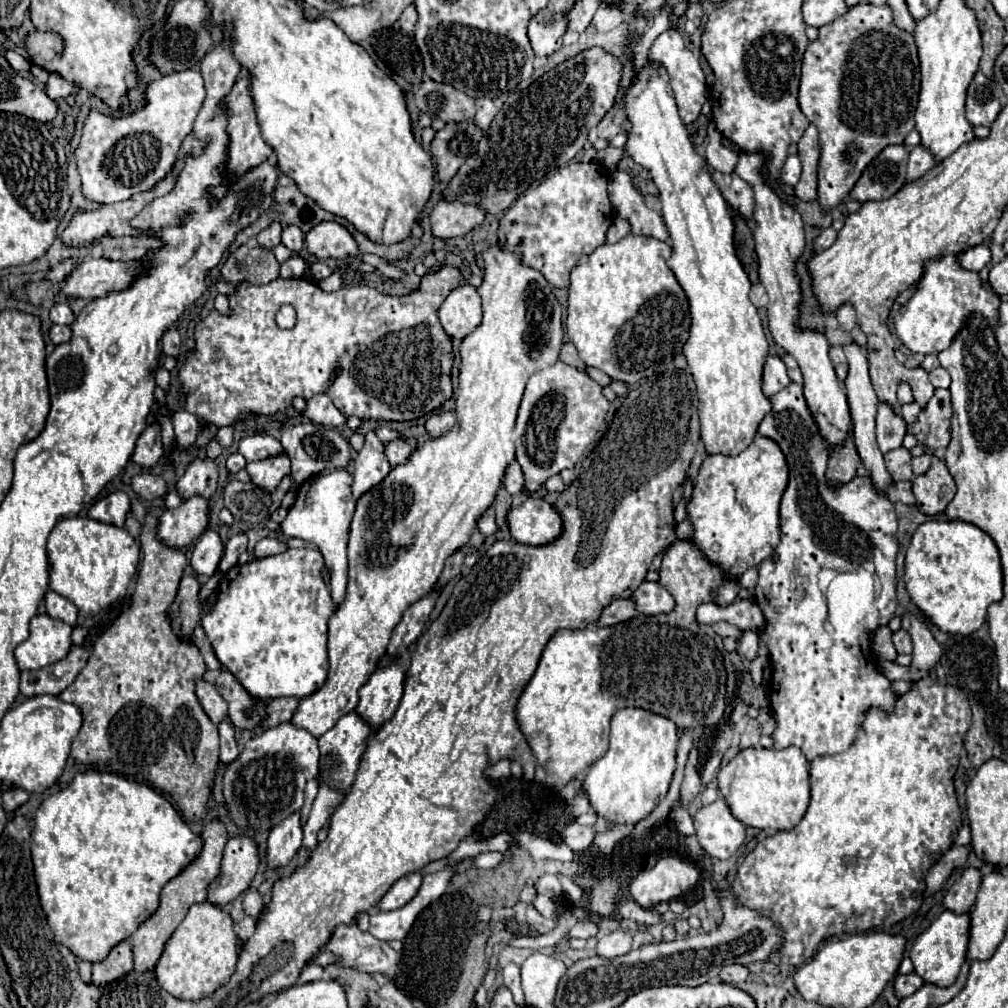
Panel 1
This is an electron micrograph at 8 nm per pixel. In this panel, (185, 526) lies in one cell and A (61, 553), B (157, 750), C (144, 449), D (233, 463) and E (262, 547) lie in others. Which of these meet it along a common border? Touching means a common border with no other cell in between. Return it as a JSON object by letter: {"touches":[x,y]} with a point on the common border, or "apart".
{"A":"apart","B":{"touches":[161,541]},"C":"apart","D":"apart","E":"apart"}

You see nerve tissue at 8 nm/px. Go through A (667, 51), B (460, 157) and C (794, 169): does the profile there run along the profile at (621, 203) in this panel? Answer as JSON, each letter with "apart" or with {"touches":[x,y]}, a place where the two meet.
{"A":"apart","B":"apart","C":"apart"}

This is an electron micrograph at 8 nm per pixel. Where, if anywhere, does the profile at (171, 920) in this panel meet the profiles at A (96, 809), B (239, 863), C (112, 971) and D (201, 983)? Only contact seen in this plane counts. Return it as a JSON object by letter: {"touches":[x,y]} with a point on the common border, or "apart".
{"A":{"touches":[167,882]},"B":{"touches":[219,870]},"C":{"touches":[132,954]},"D":{"touches":[173,933]}}

